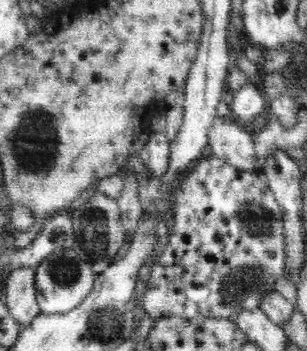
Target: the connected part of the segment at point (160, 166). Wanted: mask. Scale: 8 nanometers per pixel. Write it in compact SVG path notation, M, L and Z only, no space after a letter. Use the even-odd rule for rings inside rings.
M154 132L140 152L145 169L154 177L163 176L169 168L171 140L164 132Z

